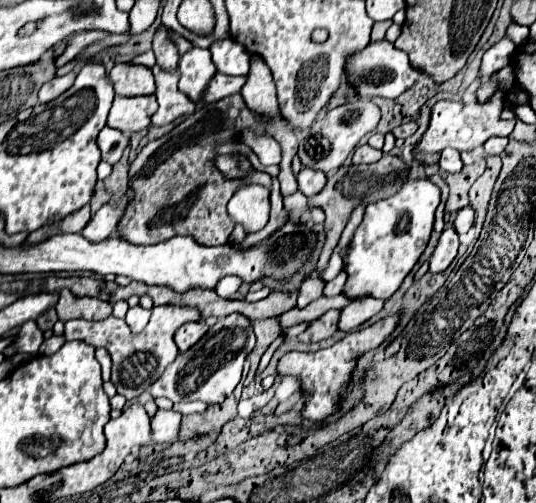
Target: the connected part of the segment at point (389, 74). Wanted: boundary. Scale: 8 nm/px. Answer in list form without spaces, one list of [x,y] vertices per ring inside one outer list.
[[[381,40],[381,42],[371,42],[365,50],[361,52],[355,52],[351,54],[347,60],[345,60],[345,80],[357,88],[357,94],[359,96],[367,96],[367,98],[373,98],[373,96],[381,96],[381,98],[395,98],[399,96],[401,92],[405,92],[407,88],[413,86],[413,82],[421,76],[421,72],[413,70],[411,64],[409,64],[409,58],[405,52],[397,50],[391,42],[387,40]]]

